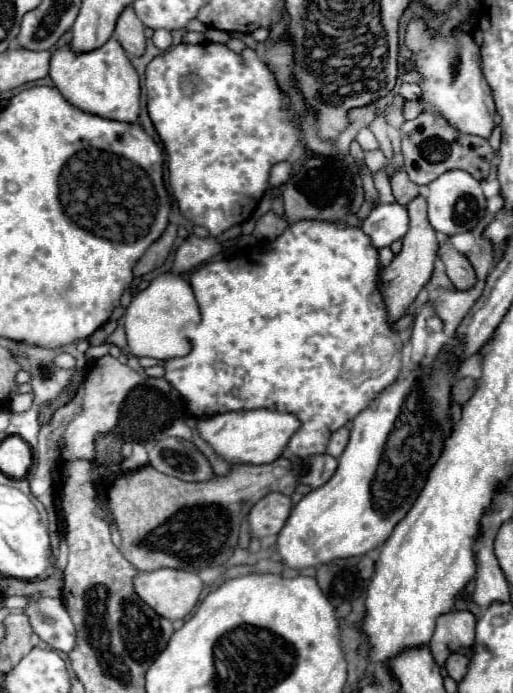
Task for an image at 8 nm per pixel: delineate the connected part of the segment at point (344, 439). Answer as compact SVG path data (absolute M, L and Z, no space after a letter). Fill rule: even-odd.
M346 427L334 431L332 437L330 437L330 443L328 443L326 453L332 455L332 457L340 457L342 451L344 451L344 447L346 447L346 443L348 443L348 435L350 435L350 431Z

